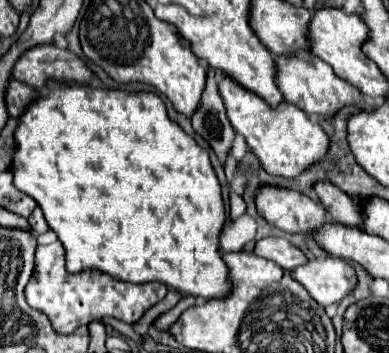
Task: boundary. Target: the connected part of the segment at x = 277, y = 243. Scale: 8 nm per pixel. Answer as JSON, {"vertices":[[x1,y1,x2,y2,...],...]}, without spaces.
{"vertices":[[262,238,262,240,258,240,254,254,258,254,260,258,276,262,278,266,282,266,288,272,292,272,294,268,308,262,306,254,284,238]]}

